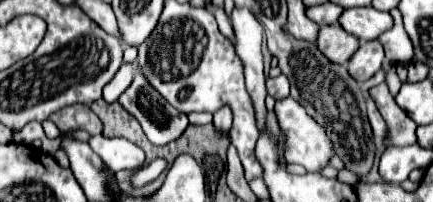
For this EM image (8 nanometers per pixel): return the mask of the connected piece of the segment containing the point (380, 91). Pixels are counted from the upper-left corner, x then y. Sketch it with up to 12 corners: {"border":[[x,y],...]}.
{"border":[[387,84],[367,90],[389,126],[385,146],[417,142],[417,124],[389,94]]}

